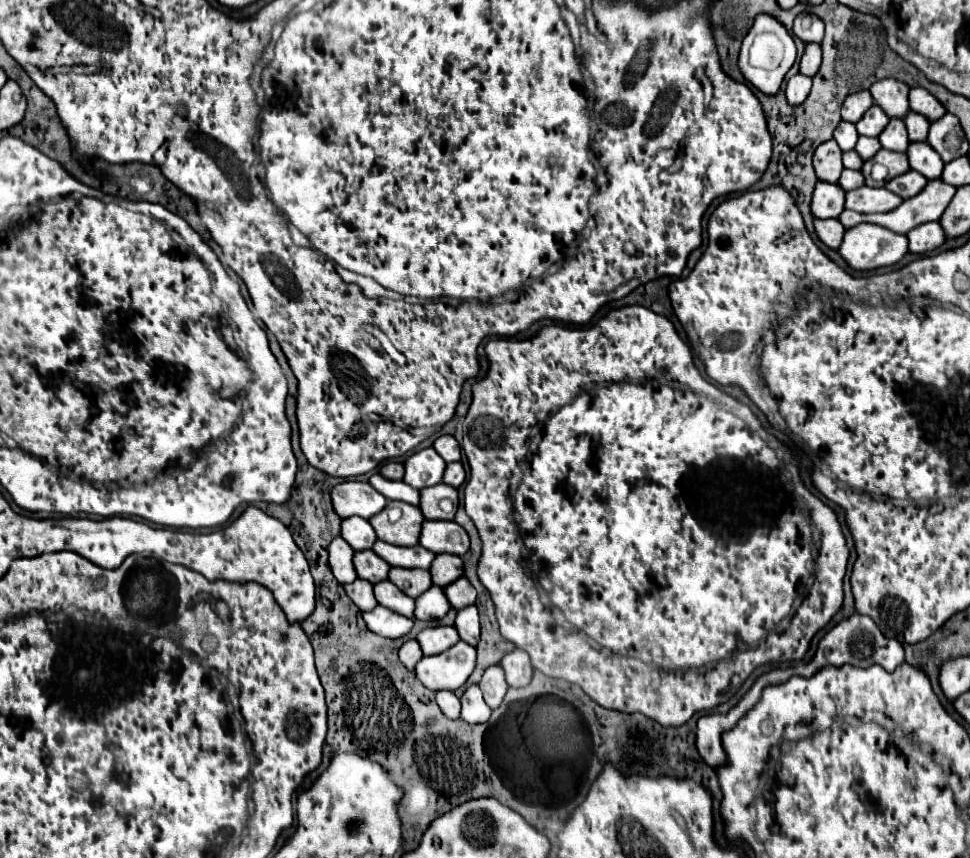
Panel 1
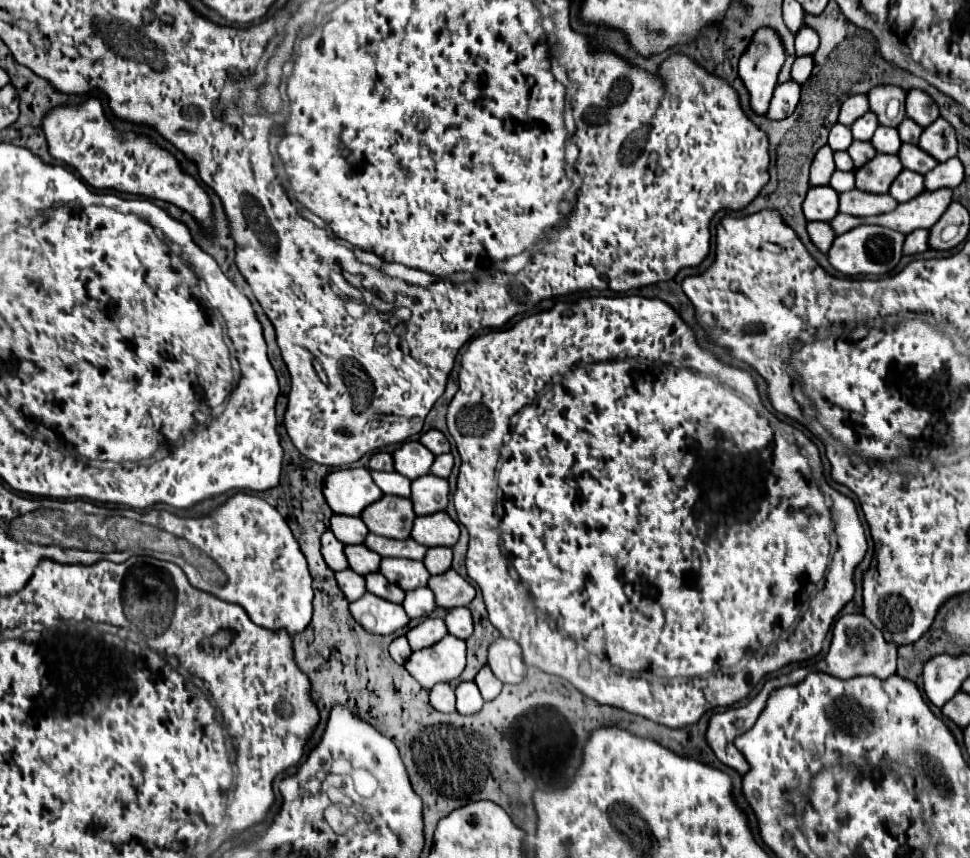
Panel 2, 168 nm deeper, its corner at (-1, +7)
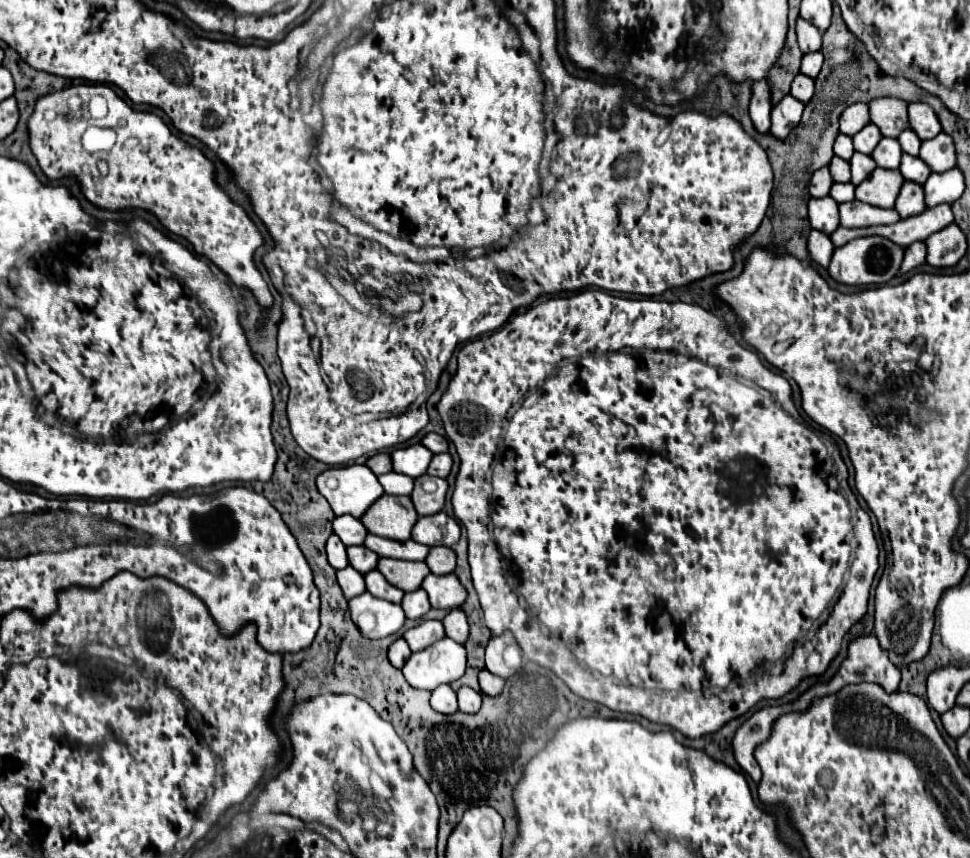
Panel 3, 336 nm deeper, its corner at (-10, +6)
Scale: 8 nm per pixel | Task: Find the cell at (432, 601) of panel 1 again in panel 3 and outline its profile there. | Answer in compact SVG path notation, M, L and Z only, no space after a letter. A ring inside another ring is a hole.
M418 589L414 593L406 593L404 599L402 599L402 607L404 607L408 619L420 619L420 617L424 617L430 611L430 601L428 601L426 591Z

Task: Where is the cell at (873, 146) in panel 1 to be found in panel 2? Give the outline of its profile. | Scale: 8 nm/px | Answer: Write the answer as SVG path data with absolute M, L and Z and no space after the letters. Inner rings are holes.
M853 142L851 146L849 146L849 150L847 150L847 154L851 156L851 160L853 160L853 170L859 170L861 166L865 166L877 152L873 150L873 146L871 146L871 142Z

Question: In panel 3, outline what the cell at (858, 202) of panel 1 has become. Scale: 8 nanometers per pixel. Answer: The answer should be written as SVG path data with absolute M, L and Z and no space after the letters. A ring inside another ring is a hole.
M850 201L840 205L840 225L844 227L866 227L866 225L890 225L900 219L896 209L870 207L862 201Z

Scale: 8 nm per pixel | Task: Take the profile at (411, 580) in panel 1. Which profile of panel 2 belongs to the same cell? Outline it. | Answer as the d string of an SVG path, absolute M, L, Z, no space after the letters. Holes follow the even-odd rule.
M383 558L379 572L405 592L425 586L425 582L431 576L423 566L423 562L407 560L407 558Z

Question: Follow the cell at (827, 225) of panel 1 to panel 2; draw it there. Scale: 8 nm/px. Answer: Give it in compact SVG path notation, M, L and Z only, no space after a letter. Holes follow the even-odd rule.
M809 222L807 224L807 232L809 232L811 242L821 252L827 252L831 248L831 242L835 240L835 234L833 234L833 230L829 230L829 224L827 222Z

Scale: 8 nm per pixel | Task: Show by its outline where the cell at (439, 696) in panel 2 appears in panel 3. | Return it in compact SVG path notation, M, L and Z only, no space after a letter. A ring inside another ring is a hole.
M440 685L440 687L436 687L436 689L432 691L430 705L432 705L434 711L444 713L444 715L456 713L456 711L458 711L458 697L456 697L456 691L454 691L450 685Z

